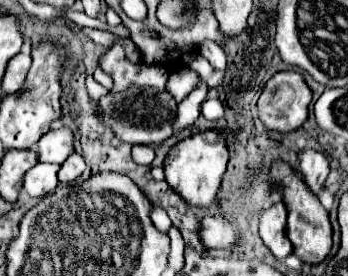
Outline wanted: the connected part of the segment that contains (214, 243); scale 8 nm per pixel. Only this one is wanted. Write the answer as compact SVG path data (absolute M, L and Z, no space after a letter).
M207 215L203 217L199 239L205 245L205 249L229 249L241 241L241 235L227 219Z

